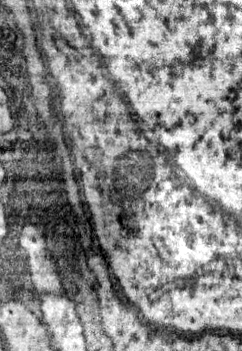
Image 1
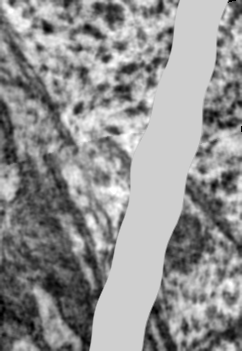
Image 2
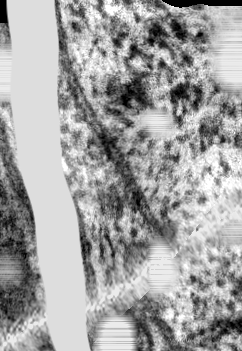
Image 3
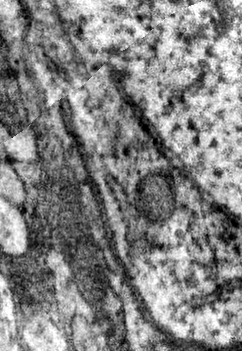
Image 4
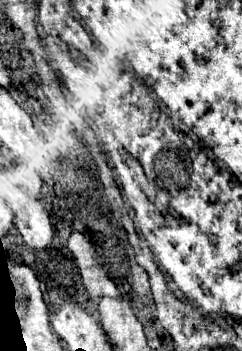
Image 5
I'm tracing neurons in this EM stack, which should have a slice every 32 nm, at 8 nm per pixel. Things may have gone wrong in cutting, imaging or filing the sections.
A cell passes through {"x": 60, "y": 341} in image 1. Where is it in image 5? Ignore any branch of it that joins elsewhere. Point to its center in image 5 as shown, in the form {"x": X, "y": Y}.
{"x": 123, "y": 328}

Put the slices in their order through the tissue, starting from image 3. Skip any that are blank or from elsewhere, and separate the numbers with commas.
3, 2, 4, 5, 1

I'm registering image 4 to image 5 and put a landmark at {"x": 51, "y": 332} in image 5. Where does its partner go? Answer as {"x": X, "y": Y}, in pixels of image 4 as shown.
{"x": 21, "y": 343}

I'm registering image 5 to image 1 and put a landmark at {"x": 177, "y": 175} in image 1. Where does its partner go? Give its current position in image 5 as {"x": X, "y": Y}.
{"x": 216, "y": 160}

